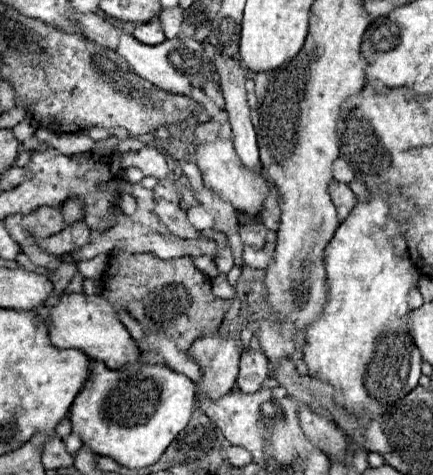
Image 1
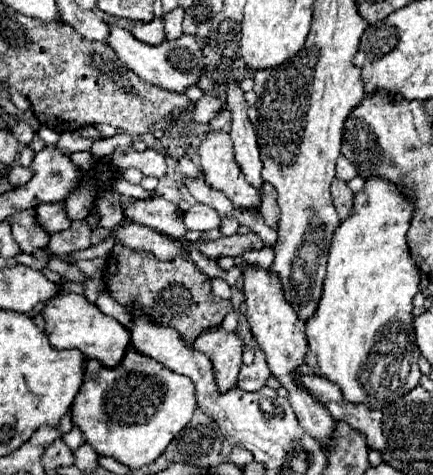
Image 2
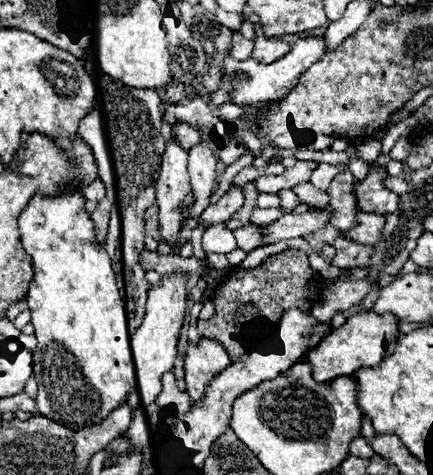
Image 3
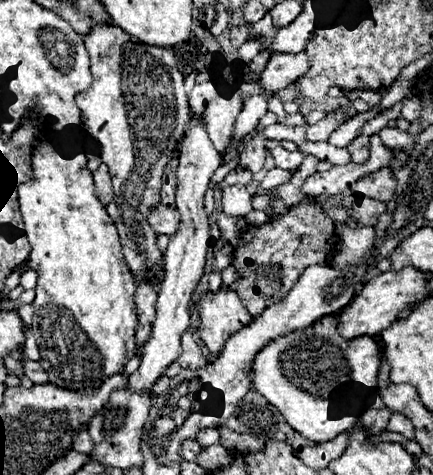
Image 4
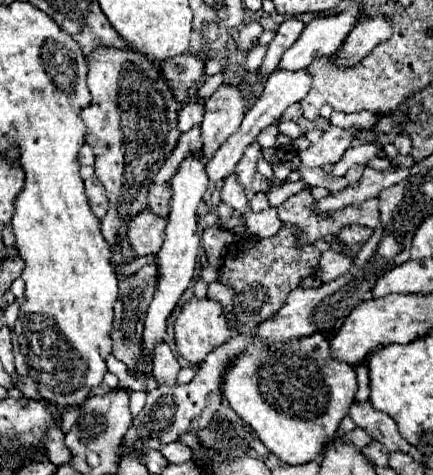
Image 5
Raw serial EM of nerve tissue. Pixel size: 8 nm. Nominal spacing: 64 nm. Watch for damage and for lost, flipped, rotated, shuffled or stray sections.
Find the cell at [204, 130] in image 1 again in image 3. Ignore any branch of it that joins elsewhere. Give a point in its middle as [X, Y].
[188, 137]

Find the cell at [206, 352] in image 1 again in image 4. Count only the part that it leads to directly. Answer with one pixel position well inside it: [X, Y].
[221, 314]

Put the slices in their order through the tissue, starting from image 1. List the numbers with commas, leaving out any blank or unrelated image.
1, 2, 3, 4, 5

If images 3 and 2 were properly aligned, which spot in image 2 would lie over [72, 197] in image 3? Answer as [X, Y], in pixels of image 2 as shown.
[370, 171]

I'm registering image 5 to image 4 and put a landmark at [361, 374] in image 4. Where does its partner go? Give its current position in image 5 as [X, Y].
[339, 400]

